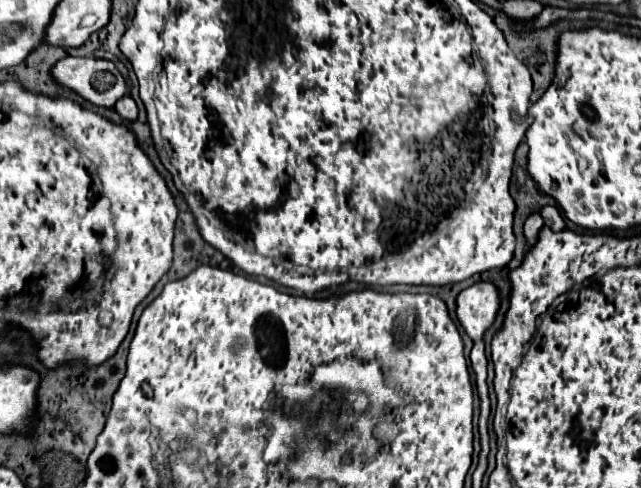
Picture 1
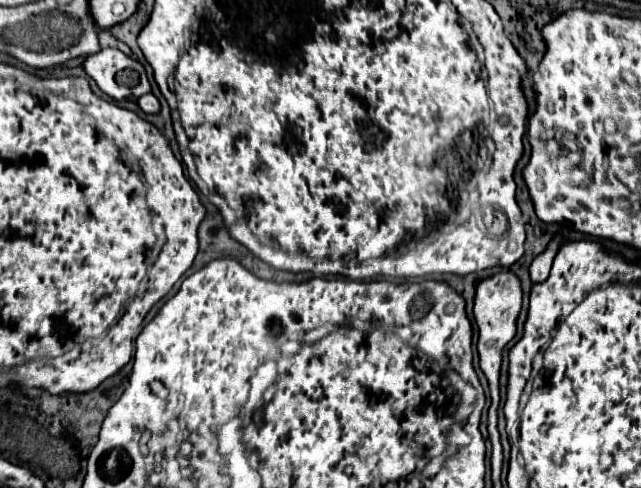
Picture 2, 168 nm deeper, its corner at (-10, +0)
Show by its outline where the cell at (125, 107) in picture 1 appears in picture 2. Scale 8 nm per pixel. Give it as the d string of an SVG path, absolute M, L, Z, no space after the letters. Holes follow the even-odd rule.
M144 94L138 98L138 106L146 112L146 114L156 114L160 110L160 104L156 100L154 94Z

